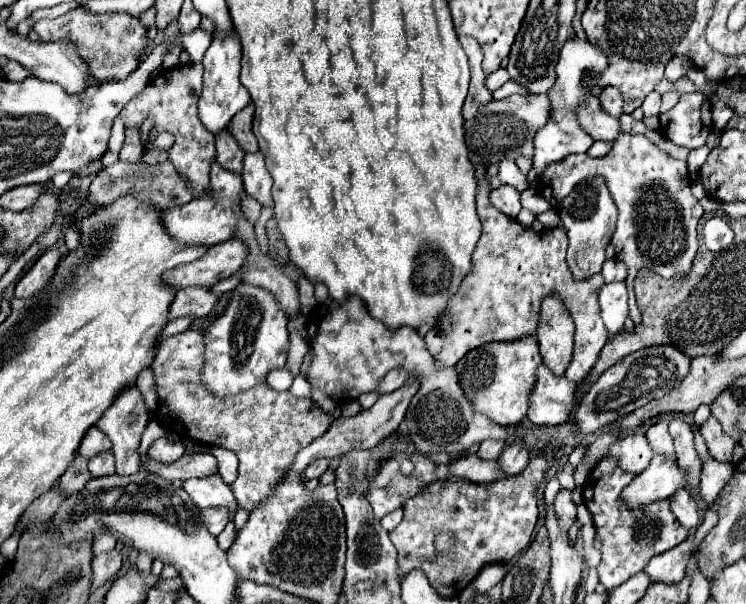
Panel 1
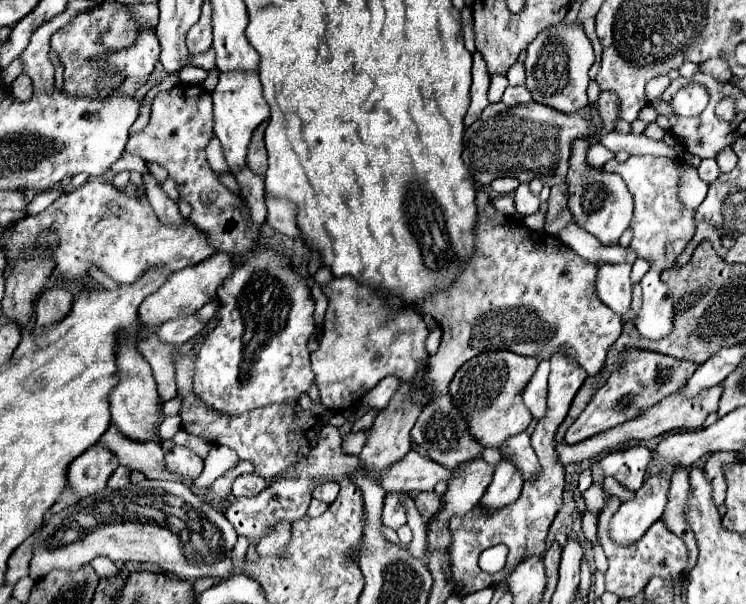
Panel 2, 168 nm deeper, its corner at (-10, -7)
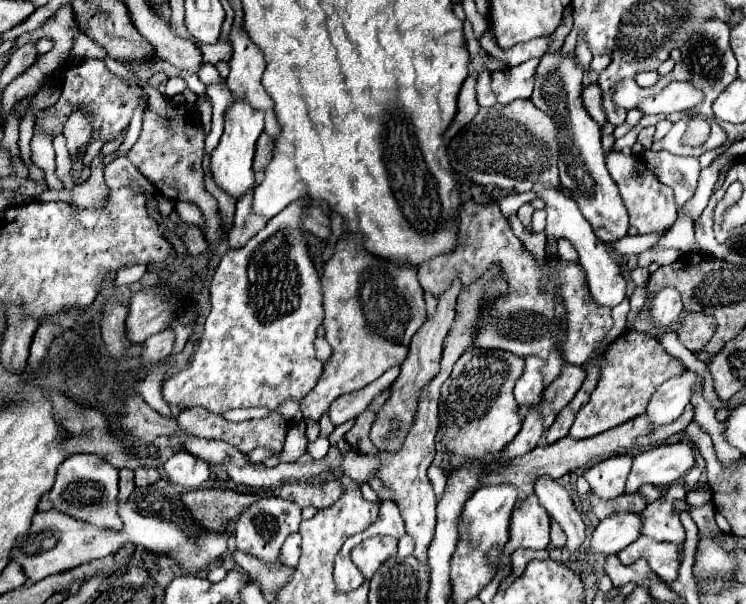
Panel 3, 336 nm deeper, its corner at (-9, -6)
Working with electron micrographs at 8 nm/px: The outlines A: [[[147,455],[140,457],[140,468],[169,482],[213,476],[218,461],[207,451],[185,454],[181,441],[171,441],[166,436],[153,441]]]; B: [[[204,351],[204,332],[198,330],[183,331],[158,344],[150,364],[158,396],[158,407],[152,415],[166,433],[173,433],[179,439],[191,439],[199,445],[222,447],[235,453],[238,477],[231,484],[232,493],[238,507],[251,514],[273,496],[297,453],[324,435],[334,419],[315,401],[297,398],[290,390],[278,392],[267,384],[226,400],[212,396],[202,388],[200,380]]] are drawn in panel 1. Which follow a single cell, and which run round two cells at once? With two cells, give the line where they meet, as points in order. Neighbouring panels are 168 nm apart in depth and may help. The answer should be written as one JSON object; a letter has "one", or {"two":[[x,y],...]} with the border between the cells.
{"A":{"two":[[185,454],[175,461],[167,463],[148,455]]},"B":"one"}

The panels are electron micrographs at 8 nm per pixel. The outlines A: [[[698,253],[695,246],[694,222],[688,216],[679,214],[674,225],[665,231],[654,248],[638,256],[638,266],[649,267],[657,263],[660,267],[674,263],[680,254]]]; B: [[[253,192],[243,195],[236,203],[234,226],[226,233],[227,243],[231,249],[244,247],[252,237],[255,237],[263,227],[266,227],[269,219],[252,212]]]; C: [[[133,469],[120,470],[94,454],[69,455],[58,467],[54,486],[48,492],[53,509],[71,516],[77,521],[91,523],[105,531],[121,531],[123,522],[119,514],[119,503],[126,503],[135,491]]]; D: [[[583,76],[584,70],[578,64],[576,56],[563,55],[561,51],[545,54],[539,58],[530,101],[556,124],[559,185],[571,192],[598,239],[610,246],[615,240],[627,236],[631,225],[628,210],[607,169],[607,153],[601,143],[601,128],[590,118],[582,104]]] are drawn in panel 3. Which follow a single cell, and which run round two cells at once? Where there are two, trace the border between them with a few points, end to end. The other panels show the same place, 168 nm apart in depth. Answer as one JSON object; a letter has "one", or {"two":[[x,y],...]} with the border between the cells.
{"A":{"two":[[653,249],[663,249],[671,246],[681,253]]},"B":"one","C":{"two":[[119,470],[118,494],[116,497],[119,502]]},"D":"one"}

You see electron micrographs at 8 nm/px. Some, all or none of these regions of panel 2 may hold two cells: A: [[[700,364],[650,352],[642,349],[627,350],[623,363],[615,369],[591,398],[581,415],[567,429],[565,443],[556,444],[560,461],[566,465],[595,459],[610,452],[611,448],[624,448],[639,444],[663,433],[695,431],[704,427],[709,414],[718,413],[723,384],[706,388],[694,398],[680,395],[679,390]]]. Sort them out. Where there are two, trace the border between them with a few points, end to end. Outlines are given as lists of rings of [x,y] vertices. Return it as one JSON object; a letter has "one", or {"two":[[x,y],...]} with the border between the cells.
{"A":{"two":[[677,393],[608,430],[577,443],[565,443]]}}

